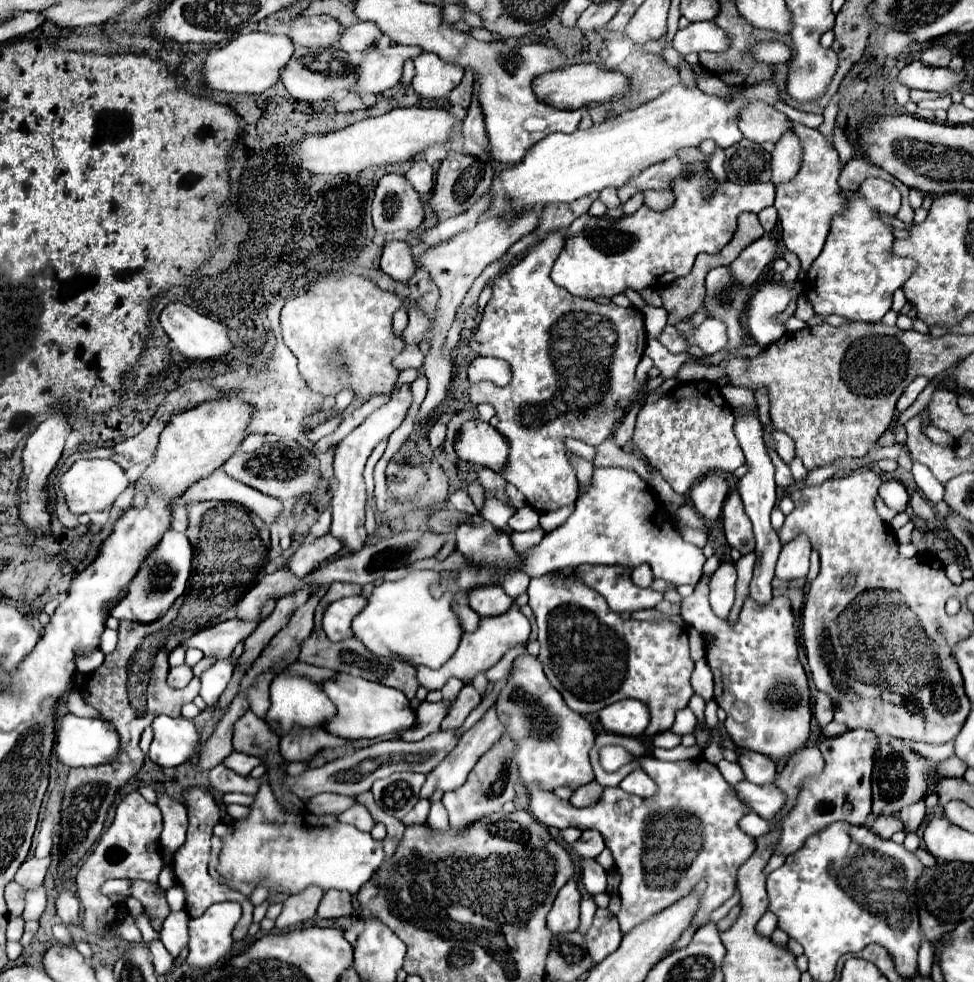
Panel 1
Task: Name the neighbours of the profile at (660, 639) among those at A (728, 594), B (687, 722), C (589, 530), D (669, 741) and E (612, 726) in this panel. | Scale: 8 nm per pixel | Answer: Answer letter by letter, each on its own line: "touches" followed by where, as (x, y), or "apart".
A: apart
B: touches (675, 716)
C: touches (549, 573)
D: touches (658, 734)
E: touches (634, 699)

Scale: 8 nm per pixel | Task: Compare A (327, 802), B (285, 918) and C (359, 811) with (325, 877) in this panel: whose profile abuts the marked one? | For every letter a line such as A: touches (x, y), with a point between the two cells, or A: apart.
A: touches (319, 814)
B: touches (306, 888)
C: touches (352, 825)

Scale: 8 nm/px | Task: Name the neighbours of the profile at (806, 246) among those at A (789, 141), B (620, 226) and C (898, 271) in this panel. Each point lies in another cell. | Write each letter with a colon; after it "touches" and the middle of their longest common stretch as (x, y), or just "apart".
A: touches (800, 160)
B: touches (775, 195)
C: touches (827, 235)

